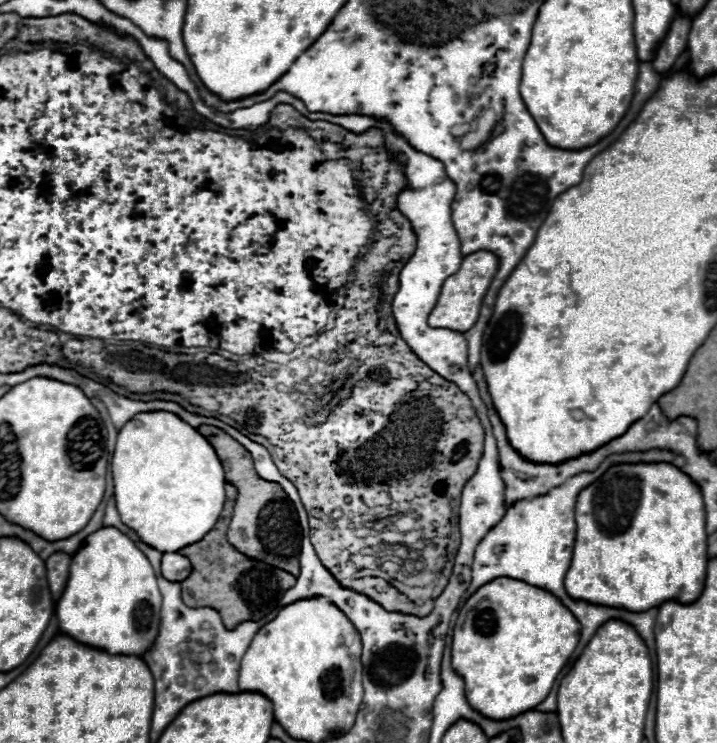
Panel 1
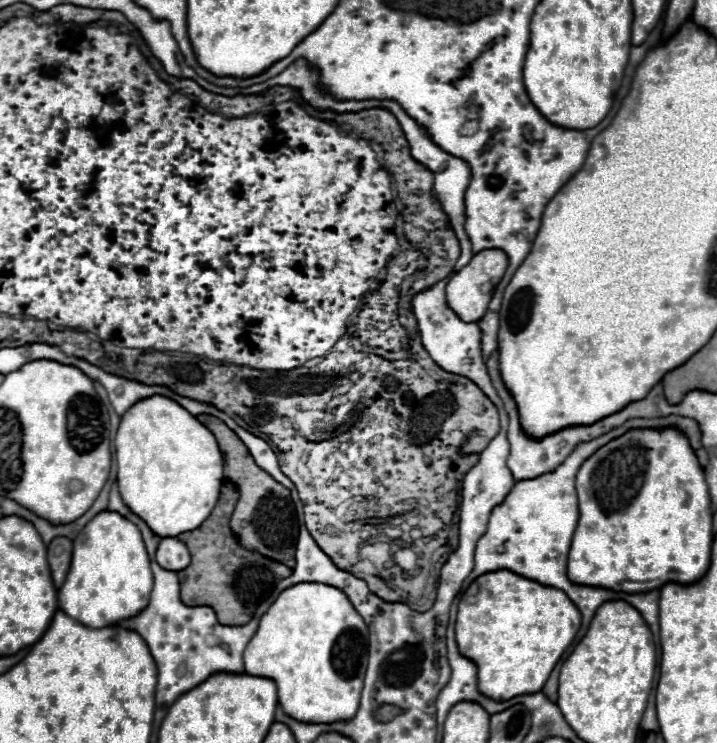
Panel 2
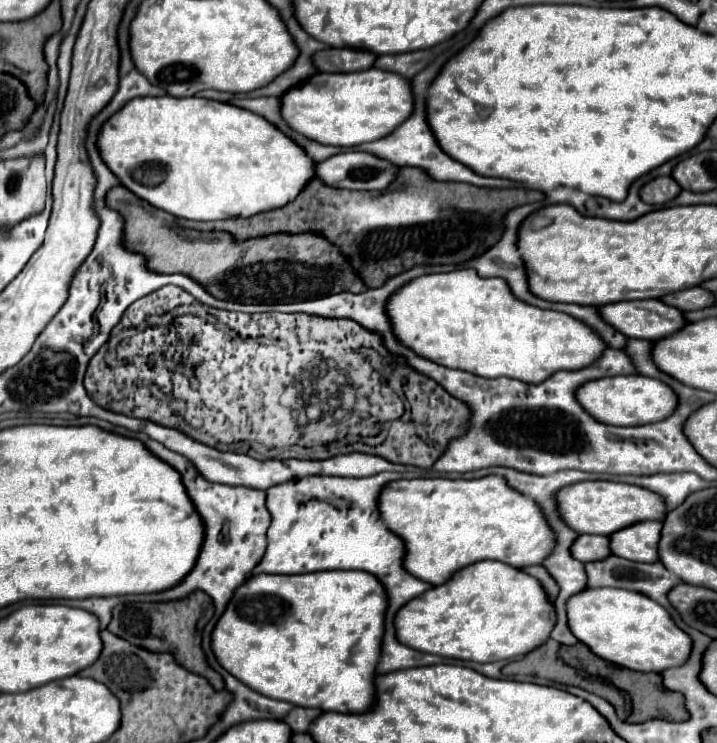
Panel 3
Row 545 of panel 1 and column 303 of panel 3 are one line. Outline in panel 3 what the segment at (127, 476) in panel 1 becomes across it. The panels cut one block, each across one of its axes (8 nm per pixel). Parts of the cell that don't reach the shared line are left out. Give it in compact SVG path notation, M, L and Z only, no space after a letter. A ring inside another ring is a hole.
M134 98L116 112L98 138L102 160L142 200L188 220L250 218L270 208L282 208L314 178L314 160L292 138L260 114L234 104L206 98Z

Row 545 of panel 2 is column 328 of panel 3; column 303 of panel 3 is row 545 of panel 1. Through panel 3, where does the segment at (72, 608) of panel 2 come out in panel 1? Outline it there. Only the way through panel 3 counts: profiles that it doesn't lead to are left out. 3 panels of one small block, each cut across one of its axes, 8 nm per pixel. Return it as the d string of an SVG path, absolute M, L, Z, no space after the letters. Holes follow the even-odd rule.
M100 528L72 556L68 584L56 602L60 630L80 644L108 654L142 658L160 630L162 596L148 558L116 528Z

